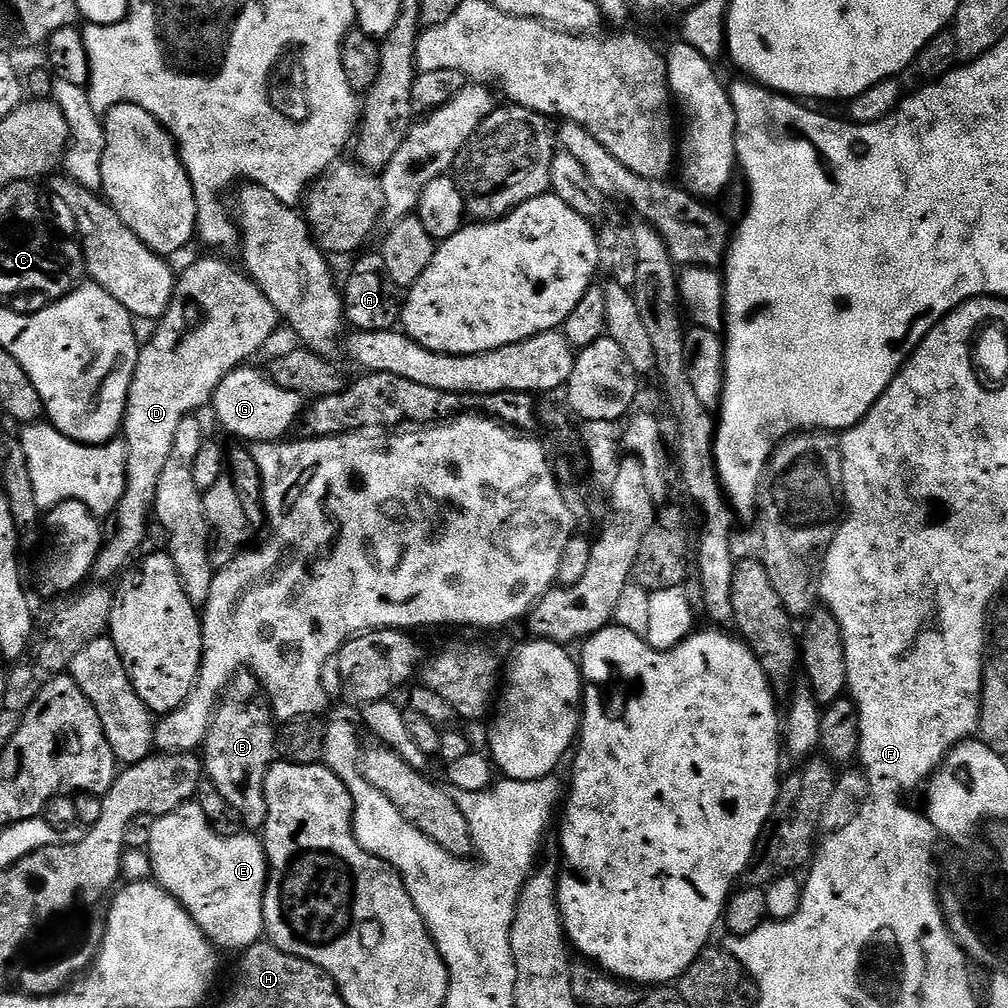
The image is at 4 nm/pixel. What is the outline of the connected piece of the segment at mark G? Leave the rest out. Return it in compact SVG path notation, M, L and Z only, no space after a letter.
M243 366L234 369L226 374L221 380L216 392L212 394L211 411L216 411L216 420L229 432L232 436L237 436L237 441L248 442L244 440L252 440L253 445L270 444L280 442L285 439L284 436L292 427L301 423L302 417L306 411L306 401L303 396L294 394L294 390L282 390L282 386L278 386L273 382L269 375L259 372L252 366Z

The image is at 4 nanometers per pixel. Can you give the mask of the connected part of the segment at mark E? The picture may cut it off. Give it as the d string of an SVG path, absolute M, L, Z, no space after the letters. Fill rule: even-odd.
M189 802L174 810L165 816L158 816L152 820L152 829L150 830L150 842L148 843L146 853L149 862L152 863L151 879L160 885L160 888L169 893L190 914L190 918L202 930L204 937L210 941L217 949L229 948L233 954L239 954L252 944L261 943L265 935L264 930L264 891L268 885L268 856L264 852L264 842L256 834L237 834L234 836L223 836L220 832L215 832L212 823L202 814L202 806L199 802Z

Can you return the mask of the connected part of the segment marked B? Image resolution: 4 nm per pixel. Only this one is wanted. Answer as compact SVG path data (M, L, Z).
M240 696L217 707L208 736L202 745L202 768L211 787L240 815L245 829L260 830L268 821L264 783L268 769L277 759L276 733L272 709L267 703Z

